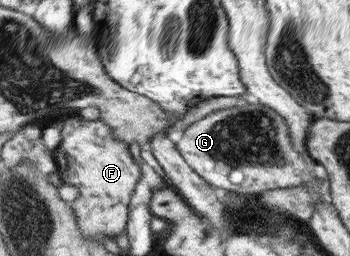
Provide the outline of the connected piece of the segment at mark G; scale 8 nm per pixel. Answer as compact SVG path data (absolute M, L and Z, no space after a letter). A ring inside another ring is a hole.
M259 102L255 104L238 103L231 108L211 112L191 123L183 131L179 141L175 143L175 148L189 168L193 172L197 172L217 192L254 196L263 191L307 185L314 176L311 166L305 164L305 160L299 156L299 152L293 150L285 120L277 112L273 112L271 108L267 108Z

